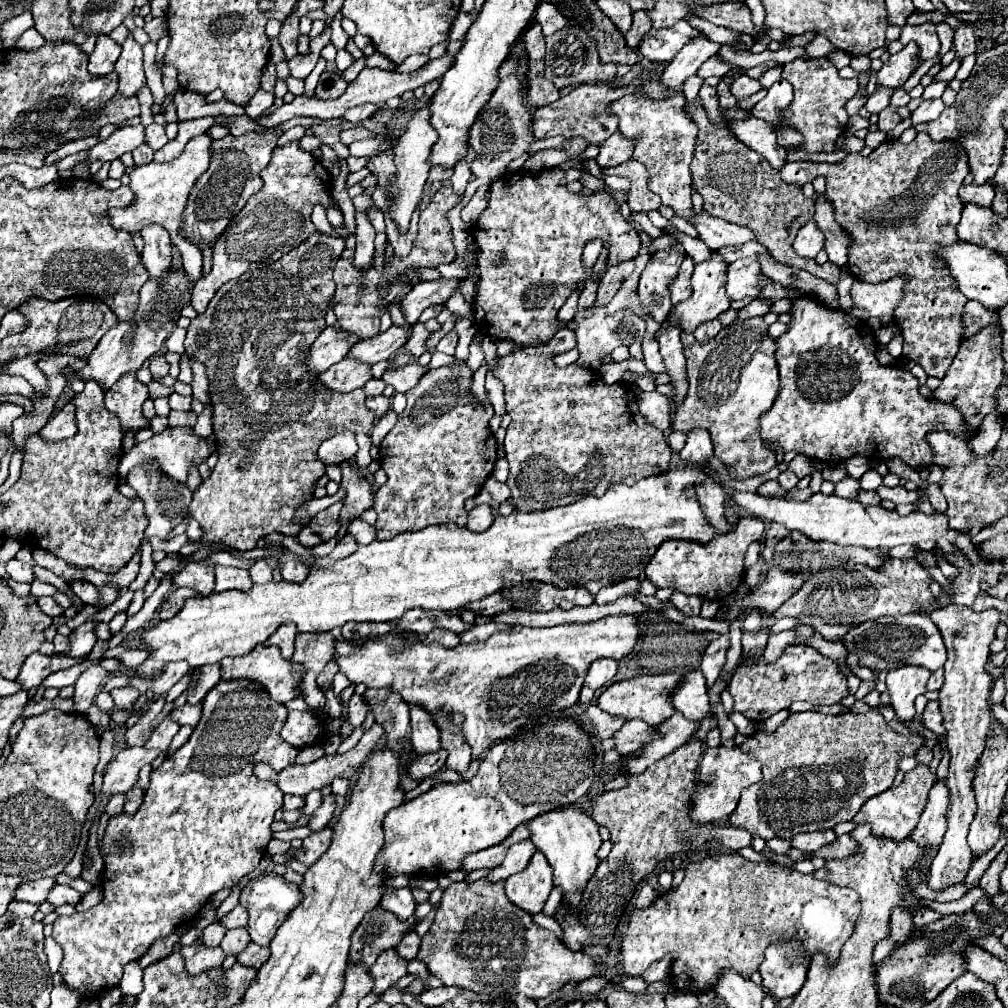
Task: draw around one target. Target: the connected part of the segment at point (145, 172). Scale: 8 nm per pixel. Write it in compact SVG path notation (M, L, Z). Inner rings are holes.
M201 134L197 138L191 138L185 146L185 150L171 162L159 164L159 162L151 162L145 166L135 168L129 178L131 178L131 190L135 192L137 200L135 204L127 206L127 208L113 208L109 210L111 216L111 226L117 230L127 230L127 232L139 232L143 226L149 224L161 224L169 230L171 234L171 242L177 246L179 254L181 254L181 262L183 268L187 272L189 280L197 280L201 276L201 266L203 266L203 258L201 258L201 250L197 246L193 246L191 242L181 238L181 216L189 198L191 188L195 186L197 178L207 172L209 168L209 160L211 160L211 142L213 138L209 134Z

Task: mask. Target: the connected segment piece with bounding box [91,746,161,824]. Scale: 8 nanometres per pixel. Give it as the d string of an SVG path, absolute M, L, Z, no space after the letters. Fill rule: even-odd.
M125 748L115 756L115 762L107 766L103 774L103 784L99 790L99 806L91 818L91 824L97 822L105 814L105 806L111 796L115 794L127 794L137 784L137 774L145 764L151 764L155 756L159 756L159 750L147 750L147 748Z

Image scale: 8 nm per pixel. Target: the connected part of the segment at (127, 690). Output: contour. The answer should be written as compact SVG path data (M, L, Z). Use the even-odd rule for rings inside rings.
M131 686L115 688L115 690L111 690L111 694L115 698L115 708L123 708L123 710L131 710L139 698L139 690L135 690Z

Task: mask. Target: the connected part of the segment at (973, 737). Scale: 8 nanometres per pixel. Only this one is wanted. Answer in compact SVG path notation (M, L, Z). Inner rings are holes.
M951 604L941 610L935 610L931 614L931 620L937 624L947 648L947 662L943 666L945 684L939 690L939 706L945 718L945 728L947 728L945 740L951 754L951 766L949 766L949 778L947 778L947 786L951 792L951 808L949 808L947 832L945 832L943 844L937 850L937 856L933 858L927 886L931 890L947 890L949 886L965 880L969 866L973 862L971 848L967 844L969 824L973 822L973 816L977 812L971 780L973 780L973 768L979 760L979 754L985 748L985 738L991 726L989 692L993 688L993 676L985 670L985 664L991 654L989 644L995 640L995 630L997 630L997 624L1001 622L1001 612L991 608L977 614L977 612L971 612L969 608Z

